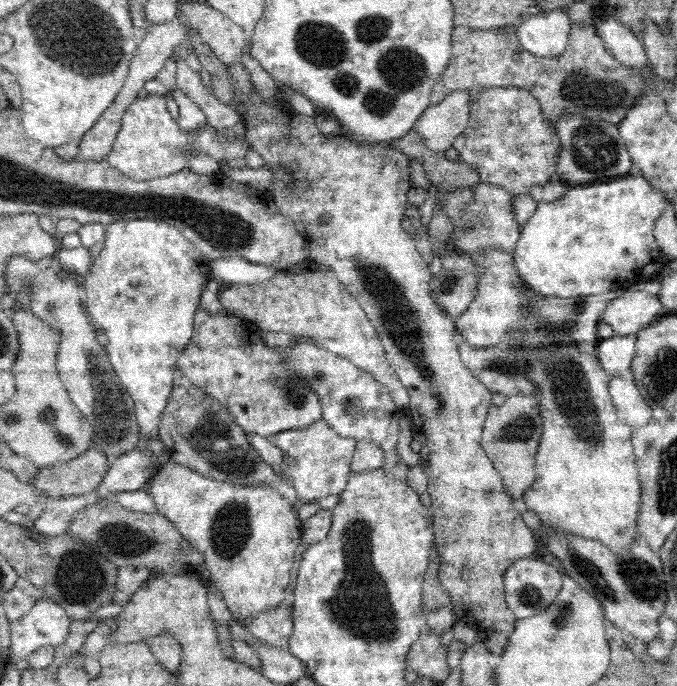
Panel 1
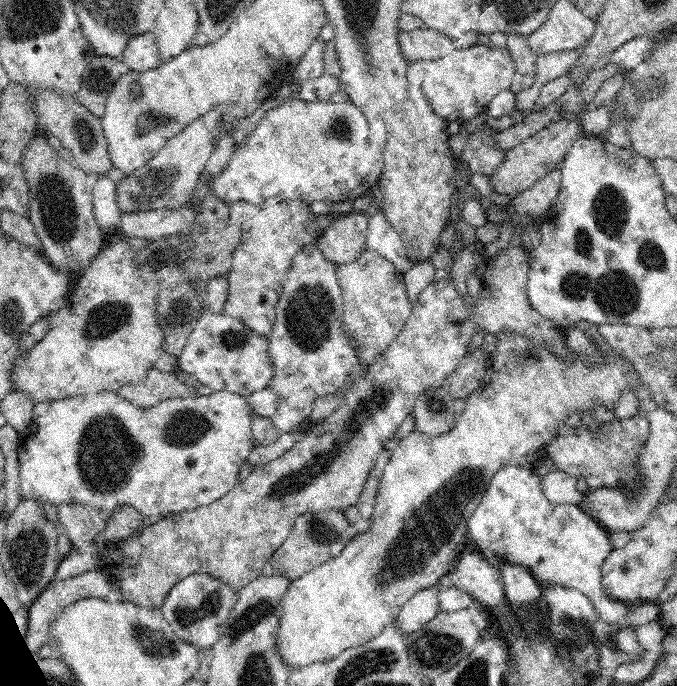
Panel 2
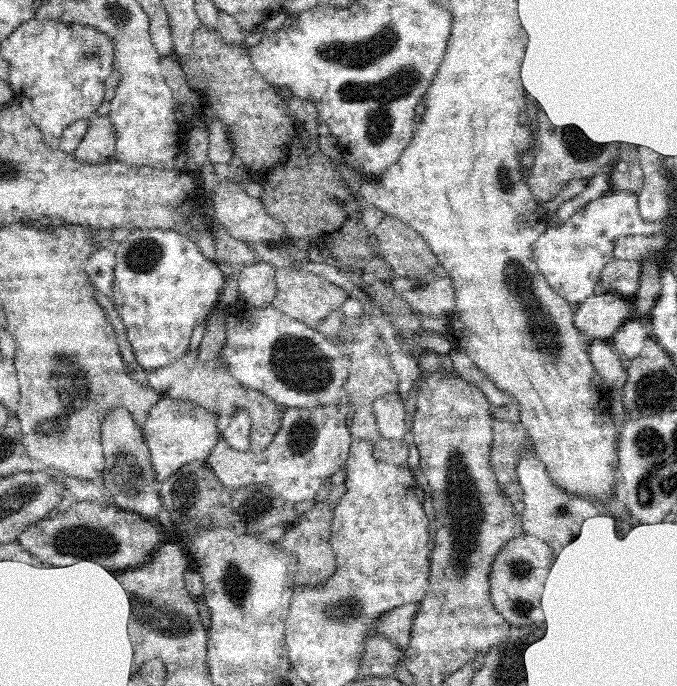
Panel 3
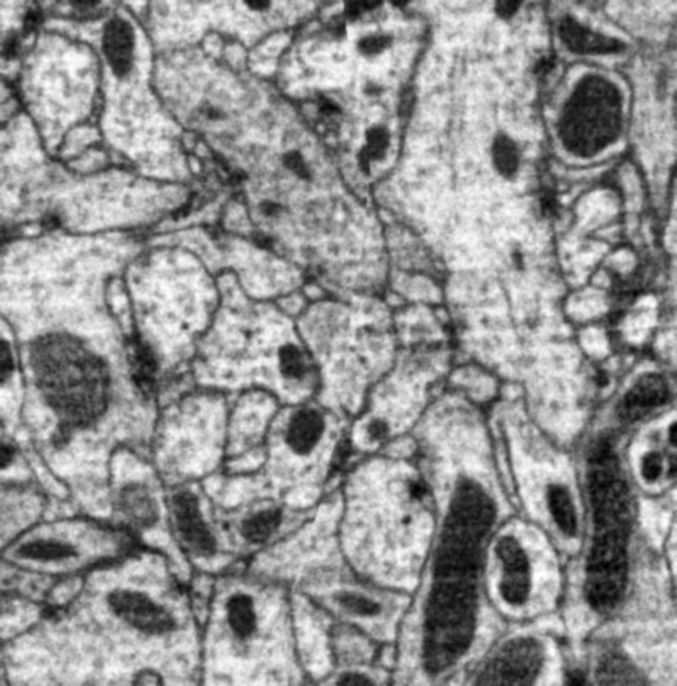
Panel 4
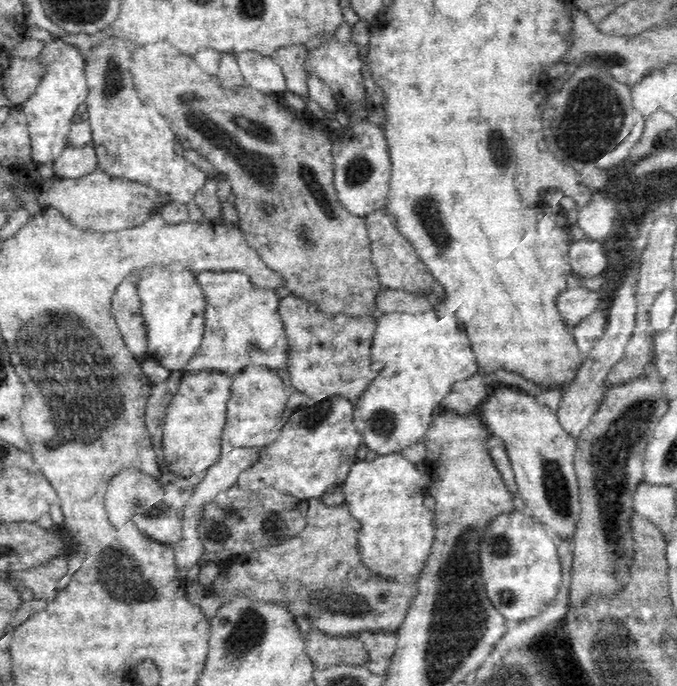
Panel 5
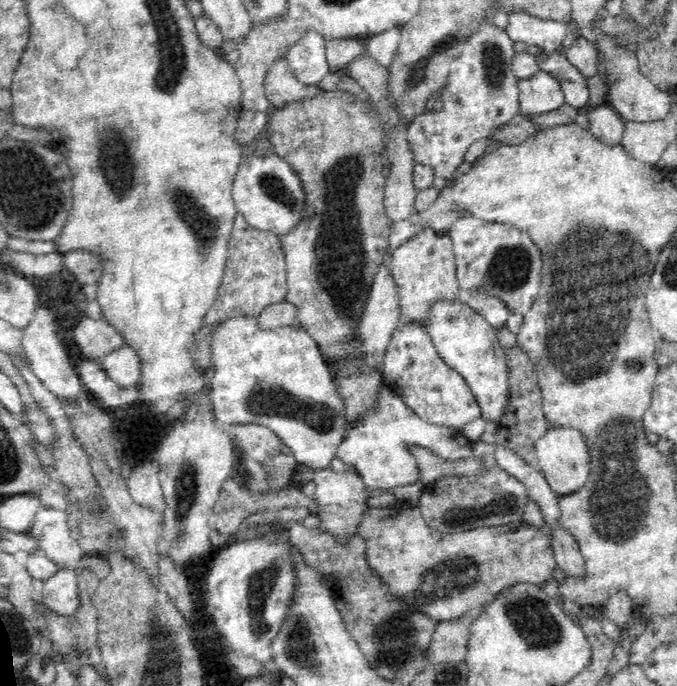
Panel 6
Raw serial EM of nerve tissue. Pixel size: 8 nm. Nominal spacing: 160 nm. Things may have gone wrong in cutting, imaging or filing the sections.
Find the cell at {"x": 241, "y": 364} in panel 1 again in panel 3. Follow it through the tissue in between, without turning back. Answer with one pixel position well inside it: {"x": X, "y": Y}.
{"x": 209, "y": 383}

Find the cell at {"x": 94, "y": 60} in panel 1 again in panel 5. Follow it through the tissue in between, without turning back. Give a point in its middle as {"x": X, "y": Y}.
{"x": 50, "y": 111}

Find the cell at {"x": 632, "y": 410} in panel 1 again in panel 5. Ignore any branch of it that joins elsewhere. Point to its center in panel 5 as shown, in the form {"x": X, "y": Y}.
{"x": 591, "y": 330}

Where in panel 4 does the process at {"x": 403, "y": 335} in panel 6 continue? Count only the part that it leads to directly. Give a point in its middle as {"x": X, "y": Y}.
{"x": 249, "y": 423}

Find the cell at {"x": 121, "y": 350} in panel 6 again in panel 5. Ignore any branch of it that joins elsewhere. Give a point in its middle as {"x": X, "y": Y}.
{"x": 575, "y": 304}

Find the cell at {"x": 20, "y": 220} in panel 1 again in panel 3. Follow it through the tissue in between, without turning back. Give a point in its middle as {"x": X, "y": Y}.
{"x": 71, "y": 372}

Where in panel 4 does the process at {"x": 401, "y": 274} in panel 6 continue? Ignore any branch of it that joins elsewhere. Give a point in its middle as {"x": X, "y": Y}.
{"x": 253, "y": 346}

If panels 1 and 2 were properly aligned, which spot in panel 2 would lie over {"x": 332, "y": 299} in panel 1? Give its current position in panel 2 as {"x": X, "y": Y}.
{"x": 383, "y": 315}

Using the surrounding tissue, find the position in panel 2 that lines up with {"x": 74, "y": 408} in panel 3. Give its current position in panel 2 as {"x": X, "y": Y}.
{"x": 168, "y": 130}

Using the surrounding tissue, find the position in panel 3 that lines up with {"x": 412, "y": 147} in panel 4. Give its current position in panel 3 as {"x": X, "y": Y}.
{"x": 412, "y": 155}

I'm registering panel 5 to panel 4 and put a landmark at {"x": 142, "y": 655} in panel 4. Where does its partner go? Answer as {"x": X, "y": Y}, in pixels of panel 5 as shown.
{"x": 149, "y": 642}

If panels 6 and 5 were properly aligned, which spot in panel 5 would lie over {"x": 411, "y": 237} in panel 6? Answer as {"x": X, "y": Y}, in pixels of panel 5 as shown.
{"x": 232, "y": 266}

